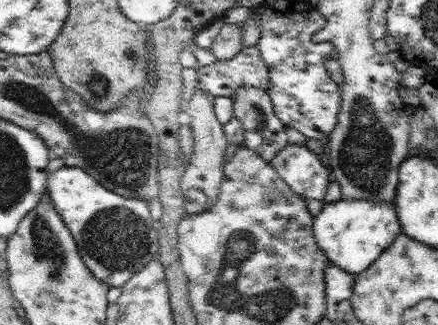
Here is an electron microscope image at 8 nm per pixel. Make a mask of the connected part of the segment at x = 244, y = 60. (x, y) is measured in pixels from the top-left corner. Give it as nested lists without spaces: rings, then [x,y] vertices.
[[[258,44],[244,45],[231,59],[197,66],[197,75],[199,84],[196,87],[217,96],[229,96],[233,99],[239,86],[255,86],[269,91],[269,71],[261,57]]]

